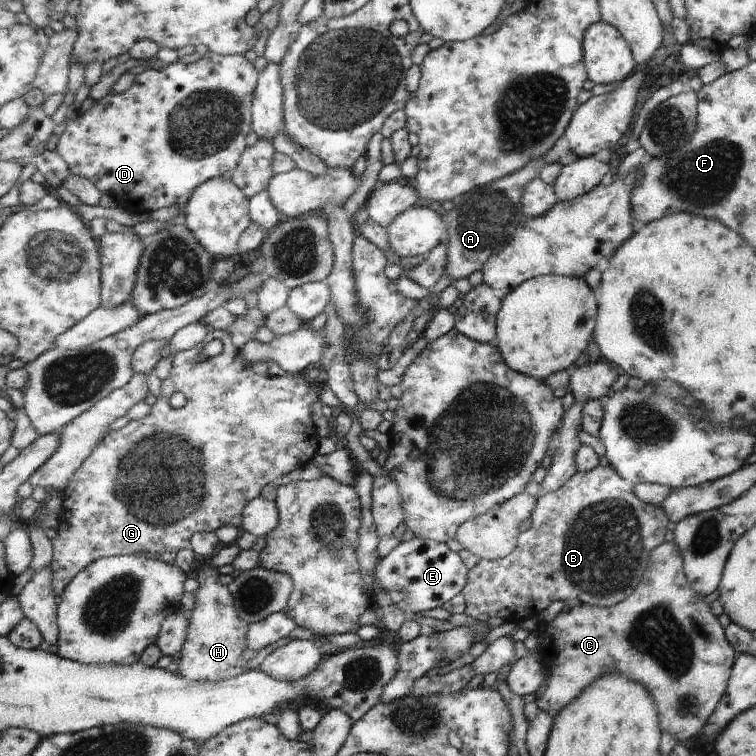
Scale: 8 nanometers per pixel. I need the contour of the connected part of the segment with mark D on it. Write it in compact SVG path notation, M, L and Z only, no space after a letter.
M209 52L202 59L189 64L175 61L170 65L165 65L160 70L145 69L139 76L137 84L133 84L127 91L116 95L106 94L96 100L97 102L90 111L82 109L73 120L67 123L64 133L58 138L55 150L67 162L73 173L89 178L102 193L108 192L131 213L146 213L147 211L159 210L159 208L167 208L167 206L188 203L199 185L211 180L211 178L223 176L225 172L235 170L239 161L242 160L243 153L246 152L247 148L245 138L252 129L252 106L254 105L259 77L260 74L254 62L247 60L244 55L223 56L215 54L215 52Z

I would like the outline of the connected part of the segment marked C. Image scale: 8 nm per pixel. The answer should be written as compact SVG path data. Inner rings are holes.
M674 541L666 542L654 550L654 553L651 554L650 565L647 566L646 577L643 578L643 582L639 584L639 588L635 590L635 594L631 594L631 598L627 598L625 602L621 602L621 604L612 606L611 608L587 606L587 604L581 604L581 606L564 605L562 611L552 621L540 622L536 633L540 639L540 653L543 656L542 661L548 667L550 673L548 685L536 701L541 711L547 712L549 716L555 717L565 706L569 706L571 702L577 700L577 698L583 694L583 690L585 690L587 686L591 686L597 678L601 678L601 676L605 676L605 674L621 672L621 674L627 674L627 678L640 681L643 686L651 692L651 695L654 696L654 700L659 706L659 720L662 723L663 733L669 732L669 734L673 734L680 742L692 745L697 741L701 726L706 726L706 722L709 720L707 716L710 716L710 714L714 712L717 708L718 701L725 695L726 685L729 684L730 680L729 670L733 670L731 664L734 664L737 658L734 647L727 642L726 636L723 636L723 628L719 626L717 617L713 616L713 612L709 610L704 596L697 594L690 585L690 579L687 578L684 567L682 551L679 550L678 543Z

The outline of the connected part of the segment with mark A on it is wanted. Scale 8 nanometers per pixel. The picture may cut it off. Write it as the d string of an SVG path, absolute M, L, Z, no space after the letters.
M564 136L545 156L531 162L523 170L506 176L489 186L472 190L469 194L456 198L454 207L448 211L448 242L447 242L447 266L446 281L461 280L471 276L477 270L482 271L489 258L495 254L501 254L507 244L511 244L511 238L519 226L523 226L528 216L521 208L521 196L525 192L525 186L541 176L545 164L559 163L563 166L573 164L579 160L579 156L571 149L570 142Z

